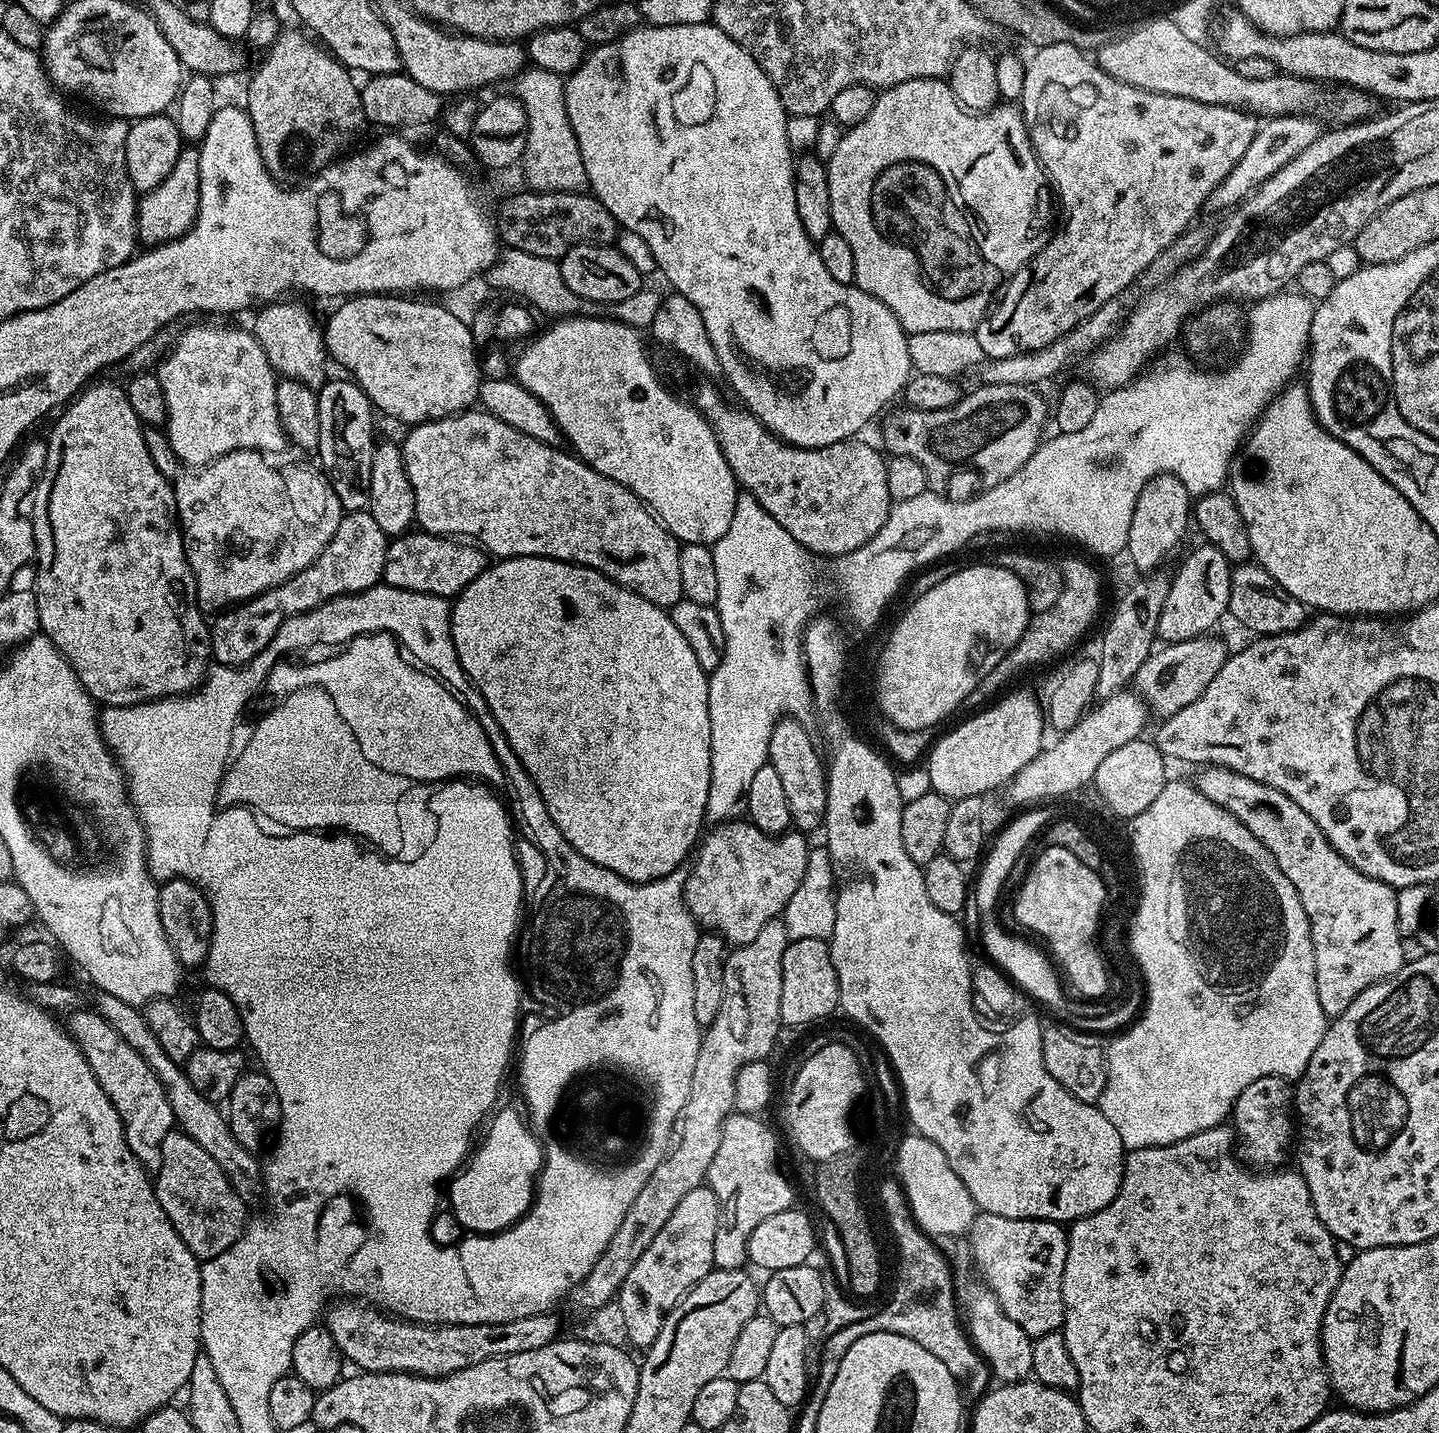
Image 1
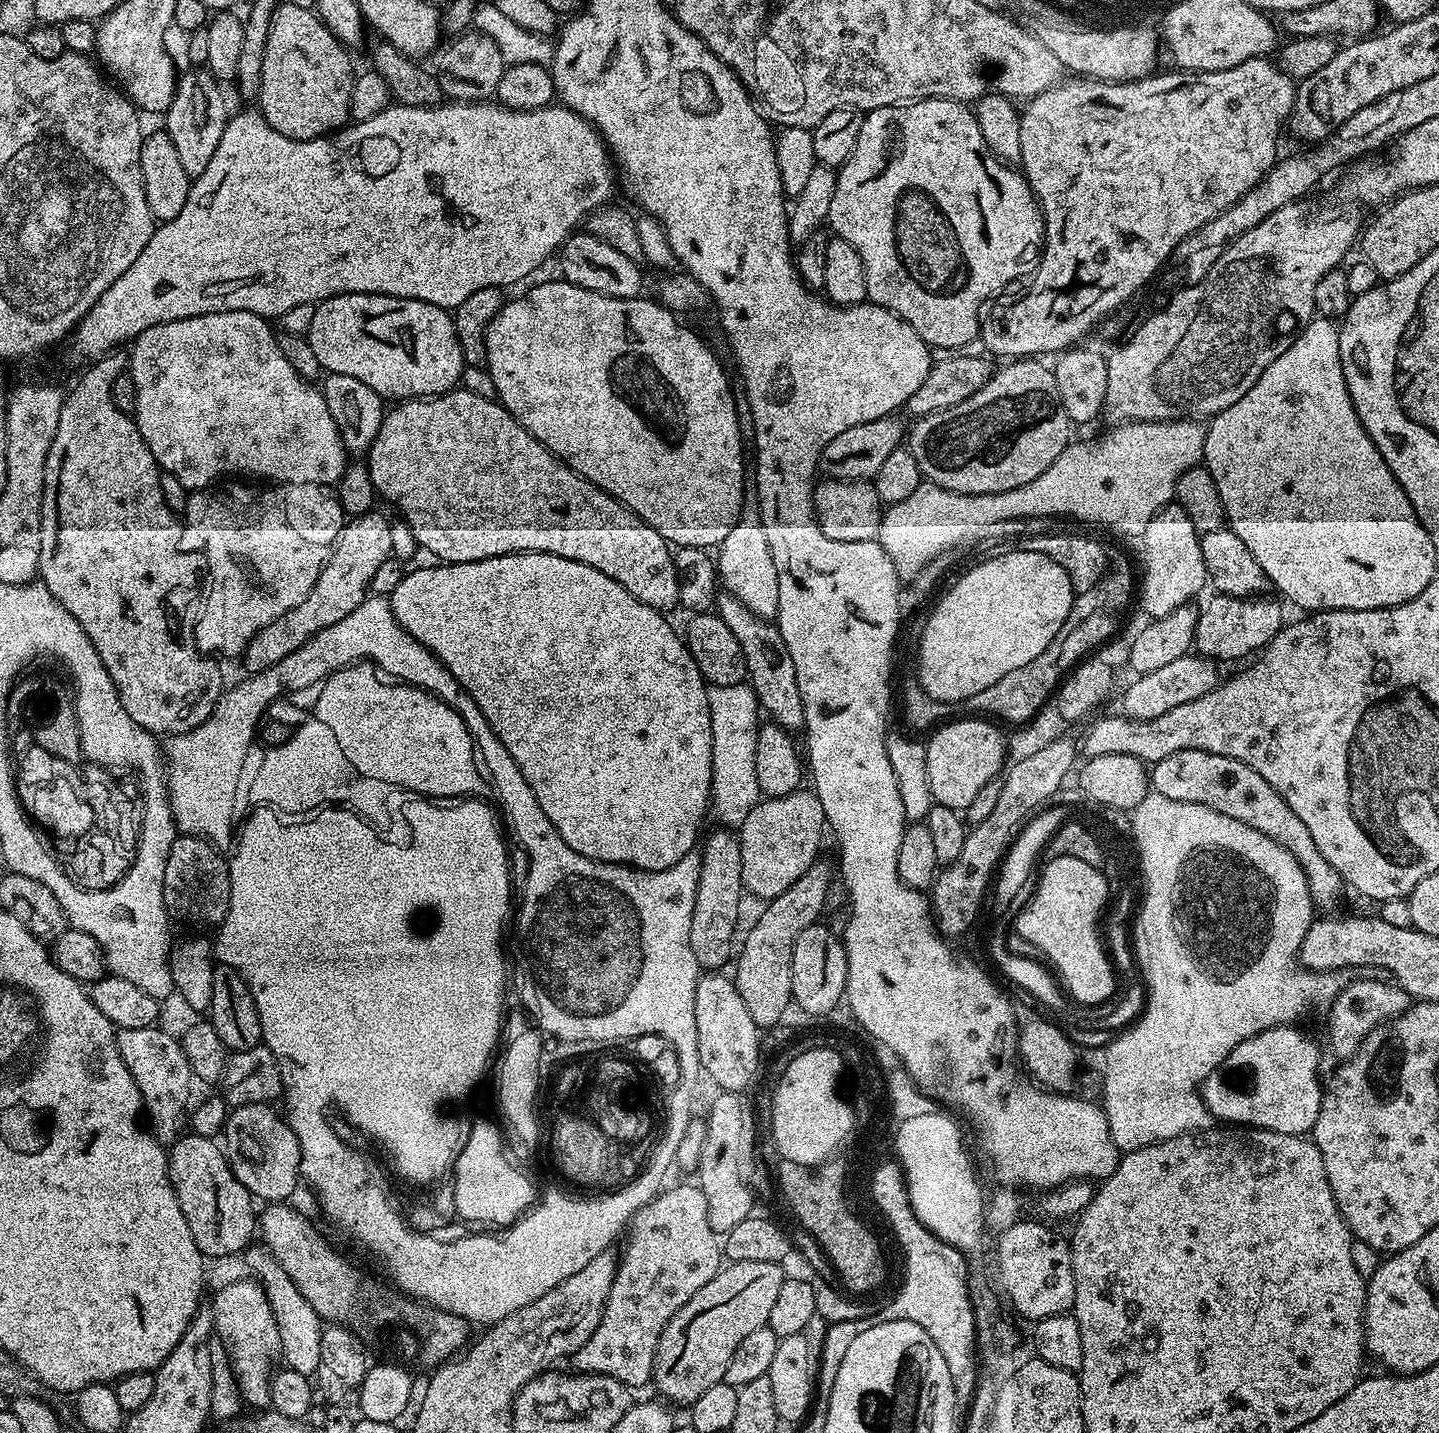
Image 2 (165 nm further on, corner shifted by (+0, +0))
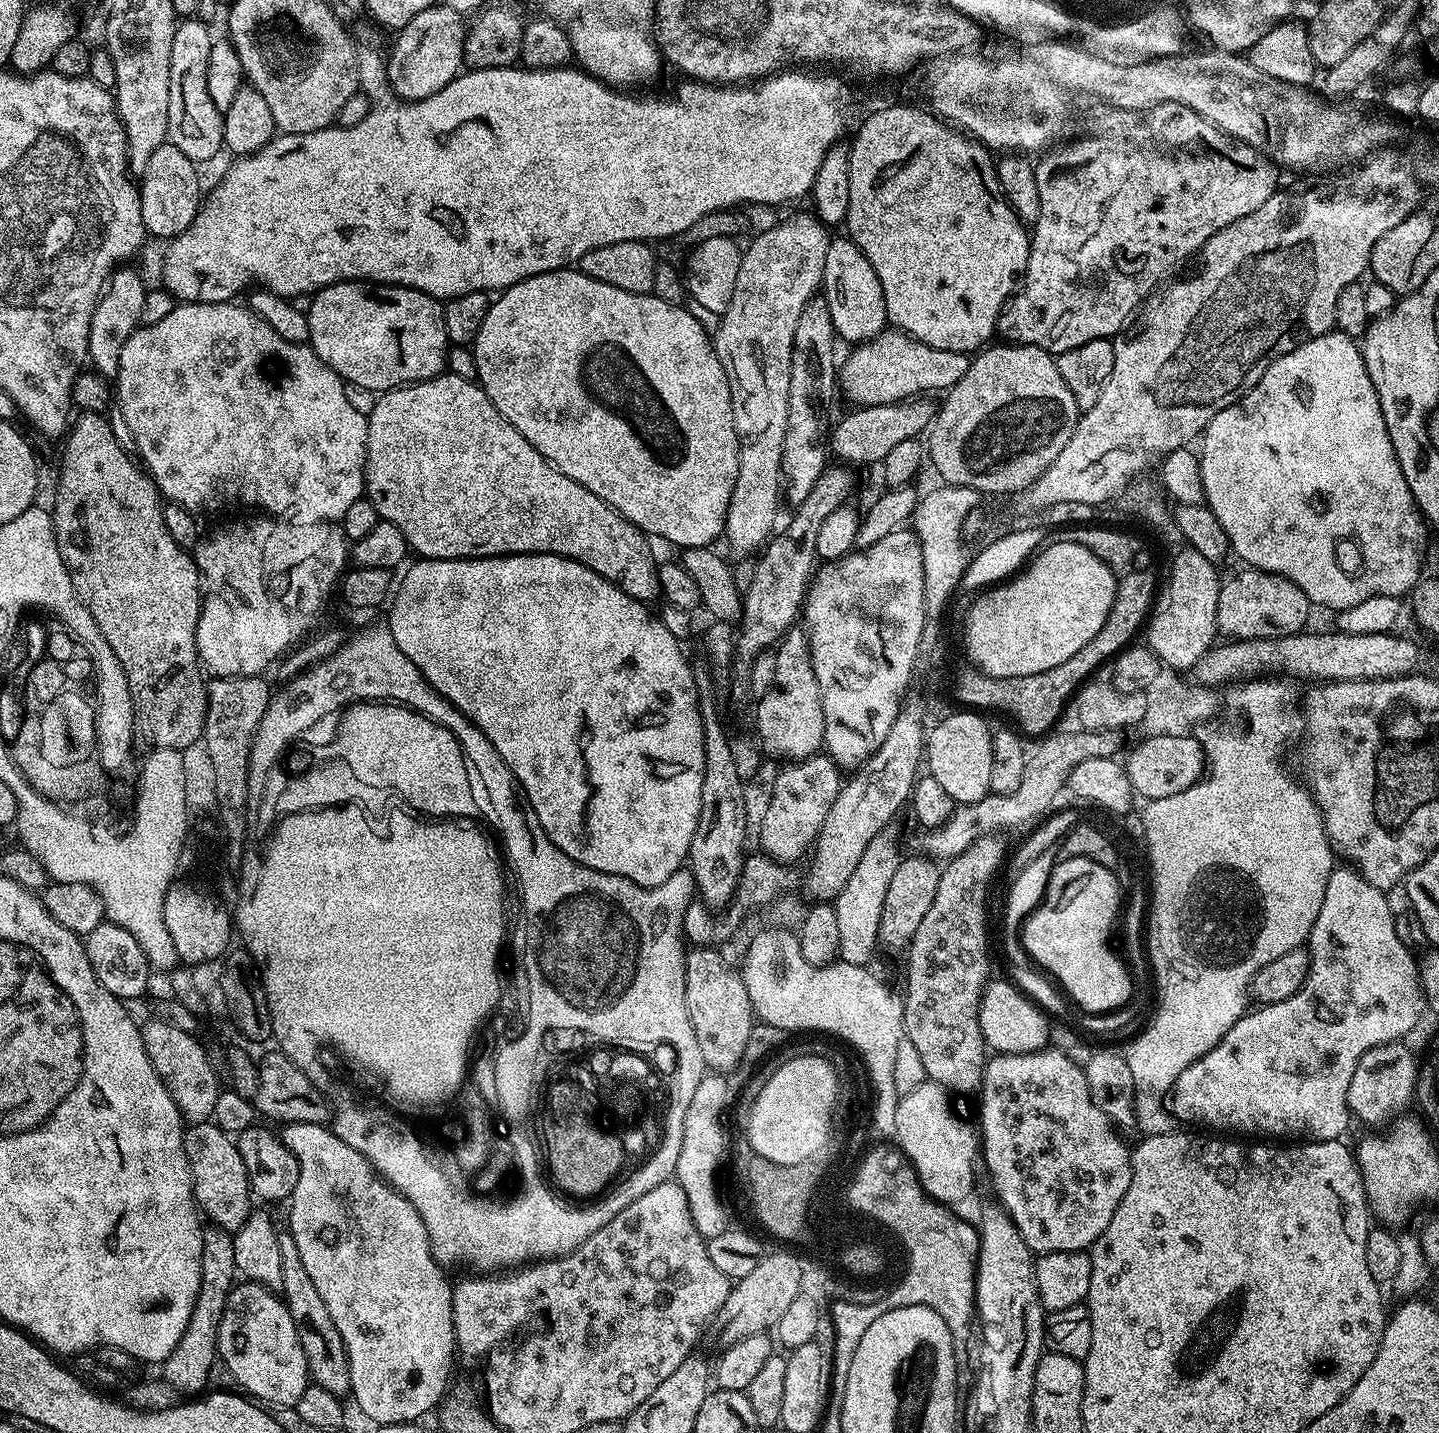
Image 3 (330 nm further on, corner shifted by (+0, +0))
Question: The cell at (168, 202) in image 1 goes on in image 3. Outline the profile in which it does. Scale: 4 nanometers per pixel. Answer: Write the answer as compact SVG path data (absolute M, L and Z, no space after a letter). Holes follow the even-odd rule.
M184 18L177 23L174 42L170 46L167 143L178 146L178 150L193 162L212 160L224 148L224 118L210 102L206 90L206 62L210 62L213 43L214 36L207 25L195 18Z

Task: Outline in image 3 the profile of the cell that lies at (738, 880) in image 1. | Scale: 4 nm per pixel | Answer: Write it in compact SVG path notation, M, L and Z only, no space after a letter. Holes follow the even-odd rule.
M817 754L808 756L805 760L785 763L785 768L776 776L776 785L772 788L772 797L768 800L768 805L764 808L764 817L760 820L760 844L767 855L777 861L788 861L807 853L816 843L816 835L822 830L822 822L826 822L826 814L838 798L842 783L841 769L837 768L831 756L827 754Z

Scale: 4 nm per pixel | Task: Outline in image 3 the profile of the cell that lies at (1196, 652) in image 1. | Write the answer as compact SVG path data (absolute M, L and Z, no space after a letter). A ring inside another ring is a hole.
M1248 568L1237 576L1232 576L1223 581L1218 594L1218 618L1216 627L1225 637L1232 640L1275 640L1277 636L1293 636L1296 632L1305 631L1310 605L1306 594L1294 586L1285 576L1273 572L1262 572L1258 568Z

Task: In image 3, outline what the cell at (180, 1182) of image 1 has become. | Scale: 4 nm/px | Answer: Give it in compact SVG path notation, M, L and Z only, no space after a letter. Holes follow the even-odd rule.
M205 1122L193 1124L185 1131L184 1145L192 1171L192 1193L196 1195L199 1211L205 1217L212 1216L208 1218L211 1218L226 1231L235 1234L242 1226L242 1222L246 1222L248 1213L254 1208L254 1204L252 1204L254 1202L253 1191L249 1187L247 1168L244 1165L242 1154L239 1152L237 1141L229 1133L219 1128L215 1122Z

